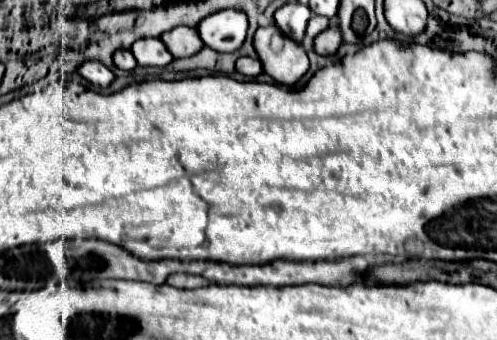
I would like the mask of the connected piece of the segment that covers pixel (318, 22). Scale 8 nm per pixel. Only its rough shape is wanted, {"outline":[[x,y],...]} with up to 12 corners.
{"outline":[[311,16],[307,36],[313,40],[329,28],[331,20],[323,16]]}

